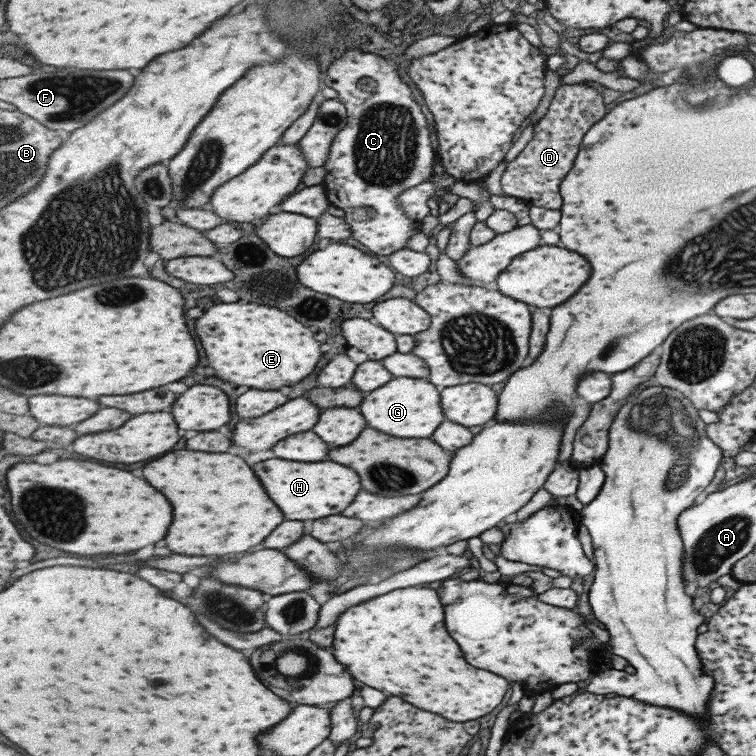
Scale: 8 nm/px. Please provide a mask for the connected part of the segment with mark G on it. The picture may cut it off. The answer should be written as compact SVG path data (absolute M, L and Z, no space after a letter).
M403 376L401 378L391 379L389 384L385 384L383 388L371 392L361 408L363 414L367 416L369 426L397 436L397 438L431 438L433 432L445 422L445 414L441 408L441 394L437 390L438 386L431 384L421 378L413 378Z

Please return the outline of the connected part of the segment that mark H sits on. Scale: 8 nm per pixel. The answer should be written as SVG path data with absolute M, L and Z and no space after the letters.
M267 460L253 466L259 472L263 484L267 484L267 492L271 498L283 508L289 520L317 520L333 514L341 514L345 508L353 504L357 494L363 490L361 476L339 464L339 462L307 462L299 464L293 460Z

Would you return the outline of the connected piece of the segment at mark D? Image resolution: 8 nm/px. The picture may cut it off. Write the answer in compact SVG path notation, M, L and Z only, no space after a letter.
M587 84L561 85L551 100L548 112L534 125L534 136L518 156L508 163L507 170L500 175L505 196L521 199L529 206L537 205L551 210L559 210L563 206L562 182L574 167L575 160L581 150L581 143L590 129L607 117L607 110L603 94L597 88Z

